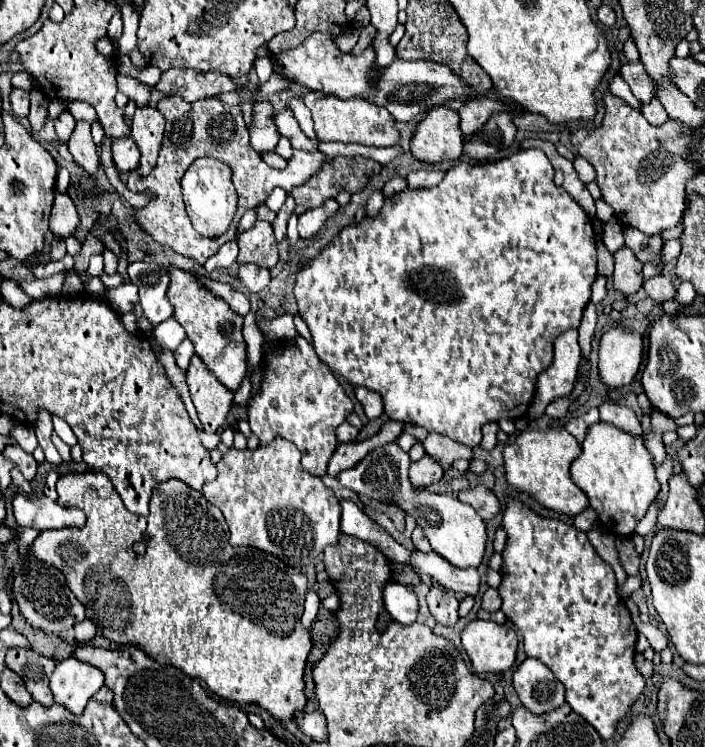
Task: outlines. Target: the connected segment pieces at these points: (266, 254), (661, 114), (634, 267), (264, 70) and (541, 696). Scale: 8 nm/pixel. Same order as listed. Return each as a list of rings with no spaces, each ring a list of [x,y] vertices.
[[[258,220],[250,230],[238,236],[238,244],[240,244],[238,264],[254,262],[256,266],[264,266],[264,268],[276,266],[278,248],[276,248],[276,240],[272,234],[272,226],[268,222]]]
[[[652,100],[650,104],[642,104],[642,116],[652,126],[662,126],[662,124],[668,122],[668,114],[666,114],[664,106],[660,102],[656,102],[656,100]]]
[[[628,248],[618,250],[614,254],[614,260],[614,288],[626,296],[638,292],[642,286],[642,264],[636,260],[636,256],[632,256],[632,252],[628,252]]]
[[[268,56],[266,58],[260,58],[254,68],[256,68],[256,74],[258,74],[258,78],[260,78],[262,84],[272,76],[272,62],[270,62]]]
[[[526,658],[512,676],[520,702],[534,714],[550,712],[564,704],[564,686],[556,682],[550,668],[536,658]]]

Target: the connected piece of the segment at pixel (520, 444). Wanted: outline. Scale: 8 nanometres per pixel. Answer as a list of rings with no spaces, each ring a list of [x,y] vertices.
[[[552,428],[548,432],[524,430],[516,436],[512,444],[504,446],[502,452],[508,484],[514,490],[534,498],[542,508],[566,516],[576,516],[588,508],[584,492],[570,480],[570,464],[578,456],[580,456],[580,444],[564,428]]]

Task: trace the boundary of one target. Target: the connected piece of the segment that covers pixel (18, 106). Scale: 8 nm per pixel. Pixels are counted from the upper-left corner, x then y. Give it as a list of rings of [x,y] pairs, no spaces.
[[[14,88],[10,94],[10,102],[12,102],[12,112],[18,118],[26,118],[30,114],[30,94],[26,90],[18,90]]]

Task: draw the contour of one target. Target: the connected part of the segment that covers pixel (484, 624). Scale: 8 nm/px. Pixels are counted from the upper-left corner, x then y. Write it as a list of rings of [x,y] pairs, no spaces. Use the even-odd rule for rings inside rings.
[[[476,618],[462,630],[462,646],[476,672],[504,672],[516,660],[518,636],[506,624]]]

